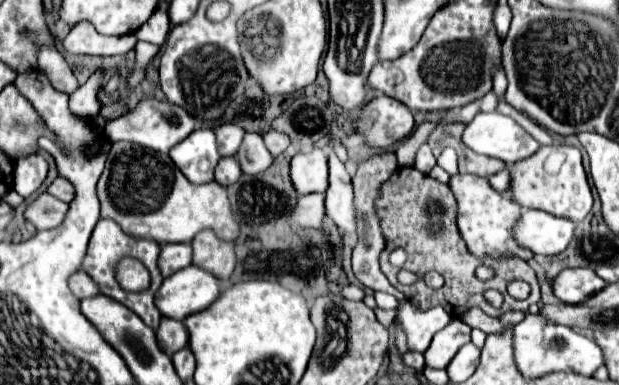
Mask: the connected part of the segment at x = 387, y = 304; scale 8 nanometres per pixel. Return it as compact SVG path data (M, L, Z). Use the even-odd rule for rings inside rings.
M374 292L374 298L377 300L379 308L383 308L383 310L395 310L399 306L394 296L384 292Z

